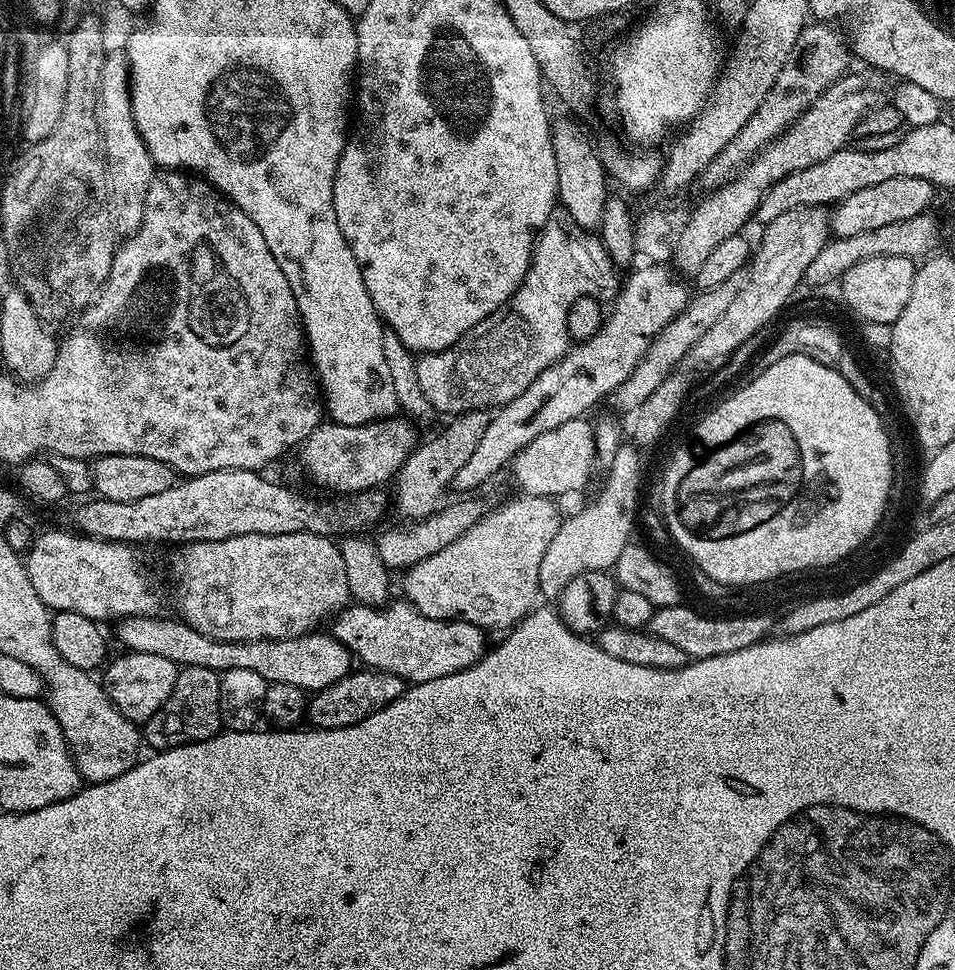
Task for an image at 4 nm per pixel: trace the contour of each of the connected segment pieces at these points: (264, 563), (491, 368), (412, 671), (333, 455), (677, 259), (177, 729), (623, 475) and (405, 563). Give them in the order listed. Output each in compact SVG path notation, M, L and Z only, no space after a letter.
M295 532L294 534L242 534L234 538L222 538L214 542L194 542L181 544L169 562L172 571L172 600L176 603L175 615L194 630L206 634L215 640L229 640L230 642L244 642L245 640L285 640L295 636L307 636L309 632L319 629L324 619L335 617L349 603L350 597L346 580L346 565L340 553L340 544L335 539L310 534L309 532Z
M563 210L553 212L540 232L538 243L532 250L532 261L528 267L522 286L504 307L487 316L478 326L474 326L454 346L444 352L430 352L415 361L418 382L424 396L432 403L437 413L463 414L473 410L491 409L491 404L509 404L530 382L534 382L542 370L546 370L555 360L561 360L570 347L566 322L570 306L578 298L589 296L601 302L612 302L622 287L621 277L616 277L617 265L612 263L599 235L575 227Z
M403 598L387 606L371 608L356 604L343 609L331 621L331 635L354 653L361 665L378 672L398 674L409 685L430 682L477 664L486 651L485 629L465 620L426 618Z
M389 418L387 420L375 420L373 424L359 424L358 426L342 426L331 422L322 422L304 440L298 455L304 463L304 468L320 484L333 488L340 494L353 492L366 492L370 488L380 488L384 483L391 481L400 471L406 458L412 453L412 449L418 443L416 437L417 425L407 418Z
M875 70L853 71L840 77L816 101L813 102L788 131L771 140L753 160L748 161L731 180L711 189L708 197L692 212L692 217L679 229L676 238L674 264L679 275L684 278L695 278L702 261L713 252L725 238L739 236L745 231L744 223L755 217L762 198L782 178L806 166L826 162L830 154L845 147L853 139L860 121L874 108L885 103L889 91L885 73Z
M202 666L181 667L176 674L174 690L170 690L170 698L162 702L160 709L143 725L142 736L152 750L177 748L194 742L202 742L217 735L221 731L220 689L221 673Z
M630 444L630 447L621 445L614 454L614 461L607 467L608 476L596 500L561 523L558 533L554 534L553 541L547 546L538 568L539 595L543 599L544 597L552 598L552 600L559 599L560 592L566 584L572 582L580 574L613 569L619 555L631 543L642 486L642 458L638 451L640 450L635 445Z
M472 498L456 499L460 500L454 501L453 504L445 503L443 507L430 513L424 520L404 522L399 525L401 528L388 528L380 537L376 536L374 540L376 548L379 550L385 566L389 570L410 569L418 562L430 558L430 554L438 554L438 550L450 546L450 542L458 542L458 538L462 538L462 534L466 534L466 530L470 530L470 526L474 526L484 517L485 505L480 505L476 500L468 500Z

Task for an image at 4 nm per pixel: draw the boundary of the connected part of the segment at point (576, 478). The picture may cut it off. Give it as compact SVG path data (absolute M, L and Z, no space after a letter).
M587 419L571 420L562 422L554 430L546 430L546 434L538 434L534 442L517 454L510 465L510 473L516 479L519 491L526 496L547 496L549 498L561 498L567 492L580 492L592 480L592 471L598 468L596 459L596 430L591 423L587 424Z

